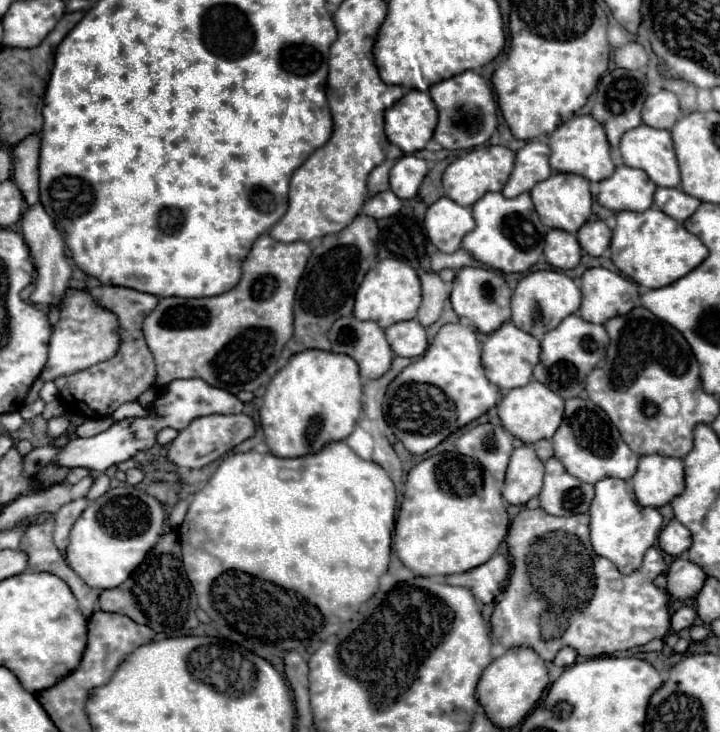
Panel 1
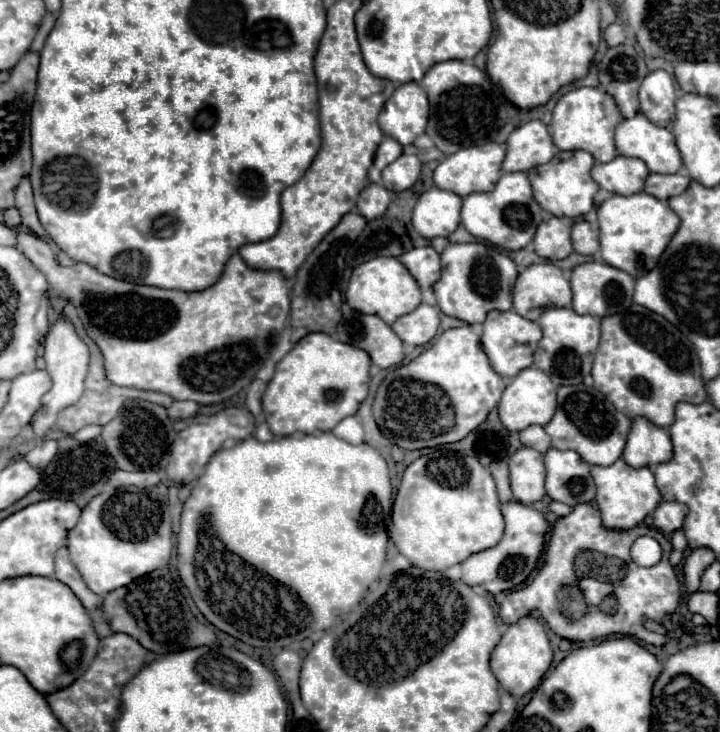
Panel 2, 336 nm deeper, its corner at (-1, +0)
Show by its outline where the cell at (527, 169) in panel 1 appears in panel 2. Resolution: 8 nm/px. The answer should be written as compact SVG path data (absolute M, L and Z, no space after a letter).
M530 120L506 140L506 158L502 162L504 172L526 172L532 166L550 162L558 148L552 142L548 126L540 120Z

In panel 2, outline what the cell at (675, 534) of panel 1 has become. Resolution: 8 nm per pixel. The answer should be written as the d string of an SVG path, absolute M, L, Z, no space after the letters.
M662 500L662 502L658 504L658 508L654 510L654 514L652 514L652 522L654 522L654 526L656 526L660 532L672 534L674 530L682 528L684 518L686 518L686 512L688 512L688 506L686 506L686 504Z

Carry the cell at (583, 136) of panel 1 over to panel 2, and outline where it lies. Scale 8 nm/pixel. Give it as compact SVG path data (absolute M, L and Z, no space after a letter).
M576 88L562 94L552 112L552 140L558 150L586 150L598 162L610 162L618 152L614 146L614 130L622 114L610 94L604 94L600 88Z

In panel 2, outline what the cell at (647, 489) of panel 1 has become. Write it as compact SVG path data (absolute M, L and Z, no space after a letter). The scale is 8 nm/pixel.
M634 418L622 456L632 468L668 462L672 458L672 442L668 430L648 422L646 418Z

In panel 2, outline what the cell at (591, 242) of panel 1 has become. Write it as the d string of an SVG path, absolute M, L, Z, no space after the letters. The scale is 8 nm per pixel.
M580 220L572 226L572 244L574 250L578 254L584 256L592 256L600 250L600 242L598 242L598 224L590 224L586 220Z

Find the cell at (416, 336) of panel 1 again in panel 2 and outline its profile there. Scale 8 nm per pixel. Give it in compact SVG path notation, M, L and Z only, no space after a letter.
M420 304L414 312L400 316L392 324L392 330L406 344L424 346L436 336L438 324L440 324L440 310L436 306L430 306L430 304Z

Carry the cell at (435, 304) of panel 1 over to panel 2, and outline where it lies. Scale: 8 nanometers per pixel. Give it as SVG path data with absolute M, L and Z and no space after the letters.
M418 246L400 256L400 262L422 288L432 288L440 278L440 254L432 246Z

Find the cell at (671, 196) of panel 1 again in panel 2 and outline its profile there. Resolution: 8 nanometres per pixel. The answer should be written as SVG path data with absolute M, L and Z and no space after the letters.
M650 174L644 182L644 192L666 202L672 194L682 194L688 188L688 178L680 174Z

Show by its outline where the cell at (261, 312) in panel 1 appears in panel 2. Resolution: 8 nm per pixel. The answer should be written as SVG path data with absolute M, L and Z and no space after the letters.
M14 230L14 234L18 236L16 248L24 252L40 272L46 274L52 292L58 298L68 300L76 308L76 314L84 324L86 334L94 340L104 356L104 372L108 382L116 386L156 390L172 396L174 400L218 404L244 390L256 378L286 328L286 318L290 312L286 278L276 270L250 270L238 254L234 254L226 262L214 286L198 292L180 292L130 284L106 276L88 264L74 264L70 268L64 268L56 262L56 258L46 258L48 242L30 232Z

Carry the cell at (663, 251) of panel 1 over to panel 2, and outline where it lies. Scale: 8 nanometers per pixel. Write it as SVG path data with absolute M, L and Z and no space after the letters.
M638 192L632 196L612 194L598 206L598 224L600 224L600 254L602 260L618 270L640 278L648 268L646 262L656 262L664 248L668 246L672 234L680 226L680 218L672 214L672 208L658 198Z

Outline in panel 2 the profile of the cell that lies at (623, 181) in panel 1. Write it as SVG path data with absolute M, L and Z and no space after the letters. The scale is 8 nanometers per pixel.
M616 156L612 162L592 166L592 178L600 188L614 194L636 194L644 188L644 178L648 178L648 168L640 158Z

